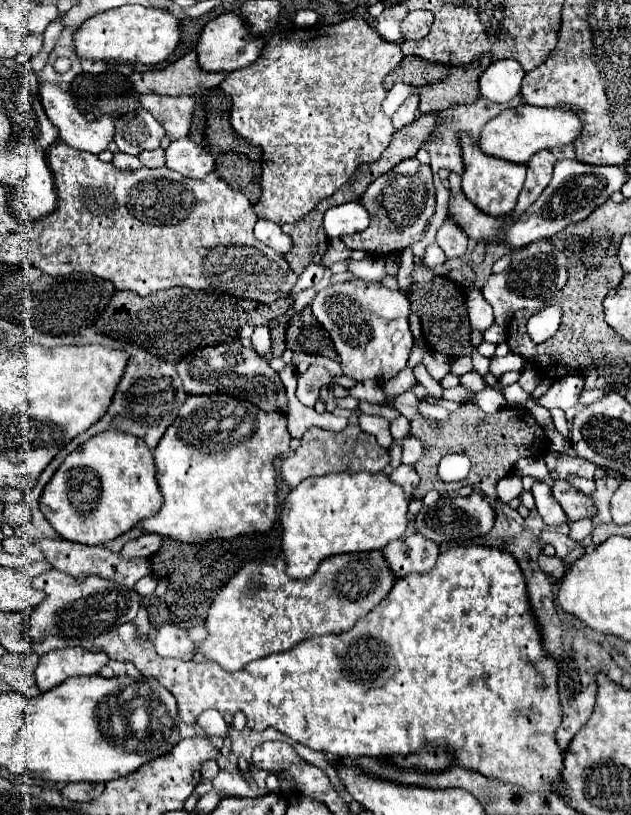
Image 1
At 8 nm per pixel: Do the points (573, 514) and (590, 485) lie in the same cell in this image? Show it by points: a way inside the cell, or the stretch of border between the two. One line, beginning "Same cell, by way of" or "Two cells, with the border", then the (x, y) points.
Two cells, with the border (568, 479), (568, 482), (570, 482), (570, 484), (573, 484), (576, 488), (578, 488), (578, 490), (581, 490), (584, 494), (591, 495)

